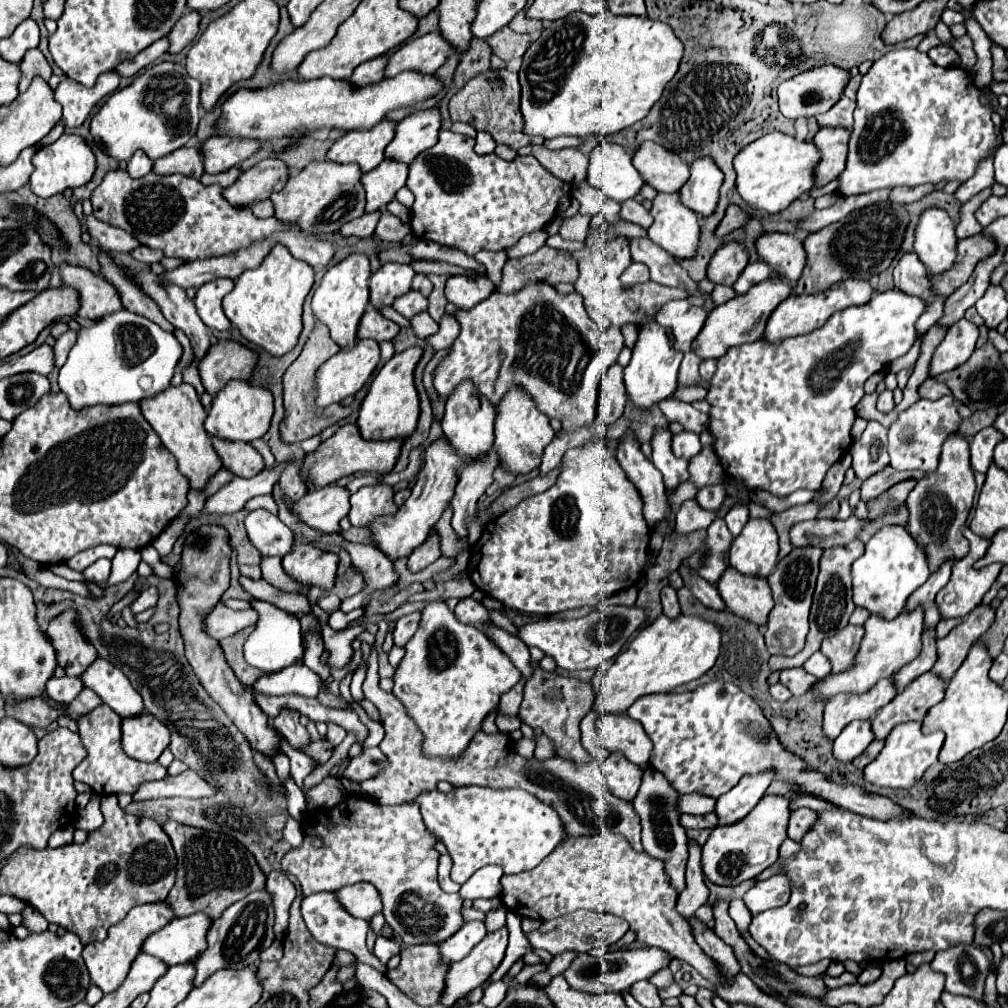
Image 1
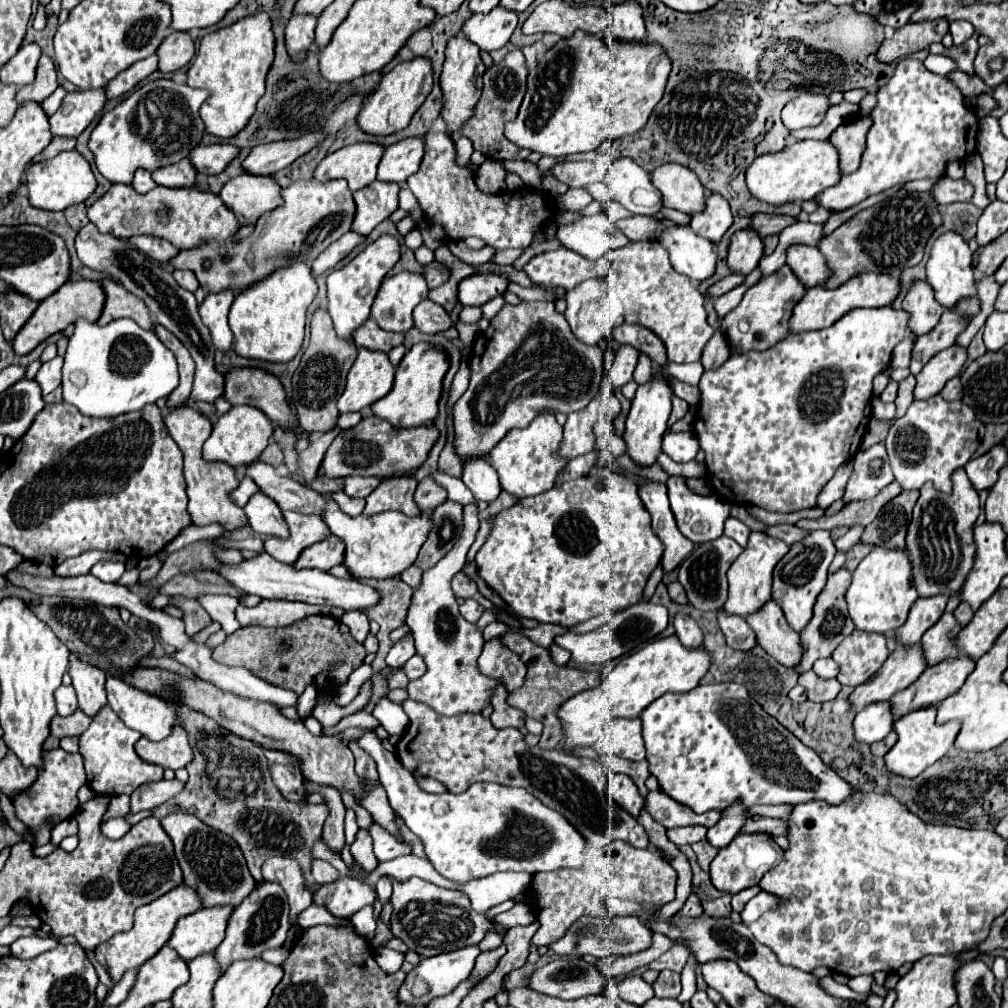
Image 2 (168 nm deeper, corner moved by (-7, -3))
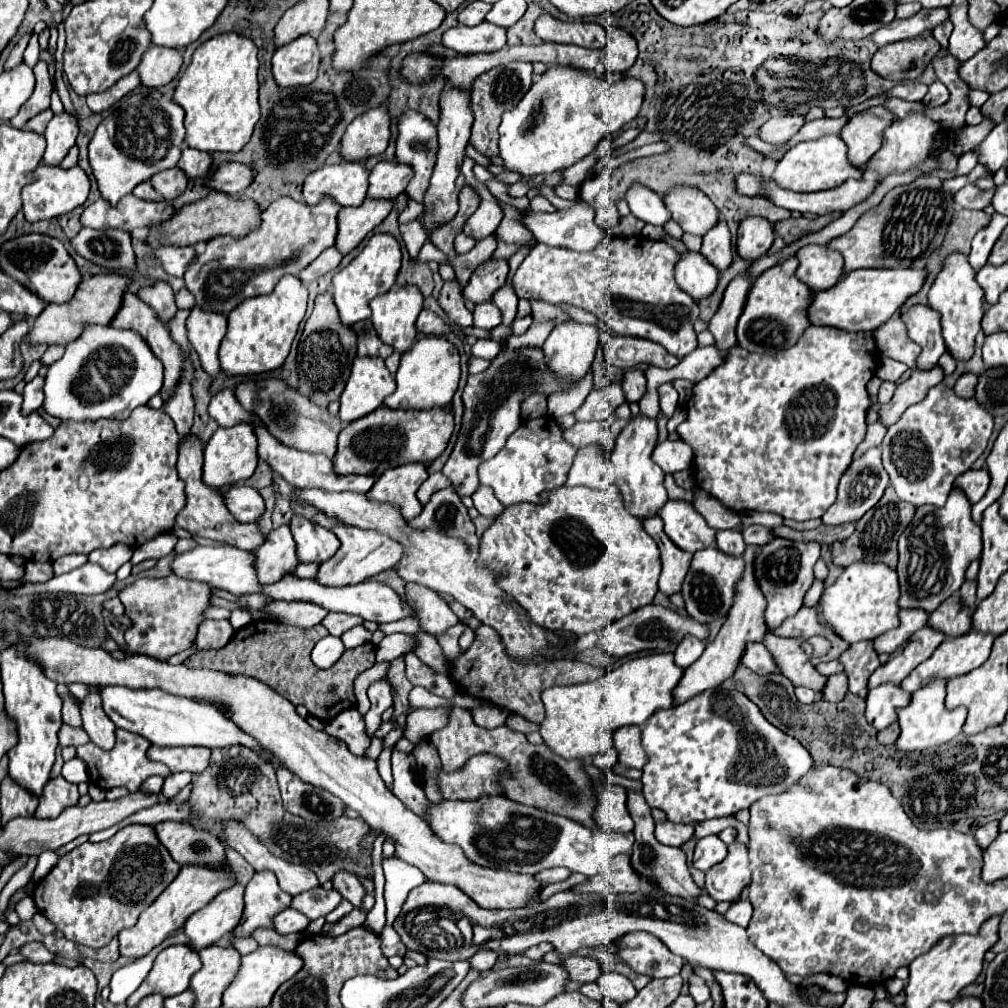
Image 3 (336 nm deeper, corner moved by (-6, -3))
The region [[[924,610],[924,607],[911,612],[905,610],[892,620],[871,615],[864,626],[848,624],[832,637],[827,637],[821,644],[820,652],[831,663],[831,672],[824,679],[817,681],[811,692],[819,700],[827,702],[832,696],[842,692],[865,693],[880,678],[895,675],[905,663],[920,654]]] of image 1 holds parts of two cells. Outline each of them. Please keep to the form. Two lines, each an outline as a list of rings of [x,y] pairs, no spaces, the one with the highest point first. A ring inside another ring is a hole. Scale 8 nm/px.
[[[925,608],[915,611],[902,611],[895,619],[882,619],[879,615],[871,615],[864,625],[865,635],[860,650],[855,658],[853,667],[840,674],[830,672],[827,677],[820,679],[811,688],[816,698],[827,702],[832,696],[842,692],[865,693],[876,684],[880,678],[891,677],[905,663],[912,661],[921,650],[921,636],[924,630]]]
[[[848,624],[844,629],[824,640],[820,652],[831,663],[833,674],[843,673],[853,667],[864,635],[864,626]]]

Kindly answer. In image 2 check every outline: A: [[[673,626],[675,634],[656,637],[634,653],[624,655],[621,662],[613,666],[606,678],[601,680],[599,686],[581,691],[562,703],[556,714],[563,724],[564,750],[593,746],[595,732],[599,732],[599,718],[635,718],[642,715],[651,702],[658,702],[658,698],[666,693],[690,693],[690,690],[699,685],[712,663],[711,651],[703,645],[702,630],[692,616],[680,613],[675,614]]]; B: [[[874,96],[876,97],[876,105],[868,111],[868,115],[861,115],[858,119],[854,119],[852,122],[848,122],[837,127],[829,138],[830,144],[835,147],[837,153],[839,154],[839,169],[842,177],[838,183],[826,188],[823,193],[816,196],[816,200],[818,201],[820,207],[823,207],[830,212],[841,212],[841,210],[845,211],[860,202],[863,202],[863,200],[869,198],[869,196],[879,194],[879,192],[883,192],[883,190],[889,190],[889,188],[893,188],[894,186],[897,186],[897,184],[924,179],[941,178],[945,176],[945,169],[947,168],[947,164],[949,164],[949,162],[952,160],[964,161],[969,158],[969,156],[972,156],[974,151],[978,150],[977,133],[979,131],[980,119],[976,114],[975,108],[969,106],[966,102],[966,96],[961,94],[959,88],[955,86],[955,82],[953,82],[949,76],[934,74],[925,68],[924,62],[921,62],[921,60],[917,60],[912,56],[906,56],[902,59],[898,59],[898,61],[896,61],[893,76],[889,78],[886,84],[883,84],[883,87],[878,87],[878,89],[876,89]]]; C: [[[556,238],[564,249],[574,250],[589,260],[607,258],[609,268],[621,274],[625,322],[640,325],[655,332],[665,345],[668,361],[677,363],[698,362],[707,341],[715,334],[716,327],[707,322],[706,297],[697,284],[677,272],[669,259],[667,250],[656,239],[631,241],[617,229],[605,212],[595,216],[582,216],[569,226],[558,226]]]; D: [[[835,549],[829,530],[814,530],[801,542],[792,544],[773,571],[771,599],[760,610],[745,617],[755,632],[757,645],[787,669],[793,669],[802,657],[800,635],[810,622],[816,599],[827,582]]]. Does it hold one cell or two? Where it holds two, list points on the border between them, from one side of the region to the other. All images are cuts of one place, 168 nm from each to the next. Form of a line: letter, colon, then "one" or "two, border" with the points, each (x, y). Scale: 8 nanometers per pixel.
A: two, border (675, 634), (689, 647), (702, 645)
B: two, border (867, 116), (871, 124), (865, 134), (865, 147), (859, 164), (853, 171), (842, 175)
C: two, border (632, 243), (610, 249), (603, 255)
D: two, border (771, 599), (782, 610), (787, 623), (800, 634)

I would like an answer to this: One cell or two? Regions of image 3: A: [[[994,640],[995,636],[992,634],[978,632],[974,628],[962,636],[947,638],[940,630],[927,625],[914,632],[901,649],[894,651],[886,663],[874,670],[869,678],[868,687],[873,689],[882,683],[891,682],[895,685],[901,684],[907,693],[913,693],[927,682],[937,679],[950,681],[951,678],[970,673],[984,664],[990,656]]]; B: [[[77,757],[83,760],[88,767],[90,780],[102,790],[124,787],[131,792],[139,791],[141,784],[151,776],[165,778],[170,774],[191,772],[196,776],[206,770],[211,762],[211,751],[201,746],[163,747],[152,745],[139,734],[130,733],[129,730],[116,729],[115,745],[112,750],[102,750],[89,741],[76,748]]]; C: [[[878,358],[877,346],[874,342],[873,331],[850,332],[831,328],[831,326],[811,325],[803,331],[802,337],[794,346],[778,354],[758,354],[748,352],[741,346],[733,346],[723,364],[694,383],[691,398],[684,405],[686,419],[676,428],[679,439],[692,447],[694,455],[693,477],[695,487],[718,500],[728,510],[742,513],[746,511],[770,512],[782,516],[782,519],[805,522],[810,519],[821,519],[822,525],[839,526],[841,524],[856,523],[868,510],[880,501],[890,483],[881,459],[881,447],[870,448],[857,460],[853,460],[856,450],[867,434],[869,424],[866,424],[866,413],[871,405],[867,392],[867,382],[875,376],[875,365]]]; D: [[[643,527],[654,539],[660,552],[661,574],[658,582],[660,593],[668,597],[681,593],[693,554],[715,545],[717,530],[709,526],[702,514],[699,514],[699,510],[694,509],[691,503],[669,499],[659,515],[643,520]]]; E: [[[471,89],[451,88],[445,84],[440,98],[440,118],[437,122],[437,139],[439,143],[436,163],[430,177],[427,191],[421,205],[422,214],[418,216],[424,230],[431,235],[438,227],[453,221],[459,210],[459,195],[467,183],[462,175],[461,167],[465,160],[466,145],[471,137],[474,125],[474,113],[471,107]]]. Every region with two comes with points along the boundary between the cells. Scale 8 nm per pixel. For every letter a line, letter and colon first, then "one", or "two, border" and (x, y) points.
A: two, border (946, 637), (924, 660), (901, 683)
B: two, border (153, 745), (146, 751), (146, 755), (150, 759), (161, 761), (170, 773)
C: two, border (853, 460), (840, 476), (835, 499), (820, 516), (821, 518)
D: two, border (659, 515), (662, 531), (665, 535), (681, 549), (688, 551), (692, 555)
E: one

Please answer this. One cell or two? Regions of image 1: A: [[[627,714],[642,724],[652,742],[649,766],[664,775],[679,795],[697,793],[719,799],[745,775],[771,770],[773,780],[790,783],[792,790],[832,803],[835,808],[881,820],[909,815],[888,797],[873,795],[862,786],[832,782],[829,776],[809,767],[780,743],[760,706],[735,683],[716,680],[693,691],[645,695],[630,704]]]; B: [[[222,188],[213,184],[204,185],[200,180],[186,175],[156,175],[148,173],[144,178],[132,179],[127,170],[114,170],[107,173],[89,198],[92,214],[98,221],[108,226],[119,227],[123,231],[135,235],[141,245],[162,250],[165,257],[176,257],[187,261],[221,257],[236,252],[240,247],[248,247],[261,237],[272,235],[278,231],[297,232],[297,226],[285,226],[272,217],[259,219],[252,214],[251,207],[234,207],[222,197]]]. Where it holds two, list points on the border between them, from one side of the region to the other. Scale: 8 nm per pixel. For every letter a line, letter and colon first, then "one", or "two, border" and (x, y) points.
A: one
B: one

